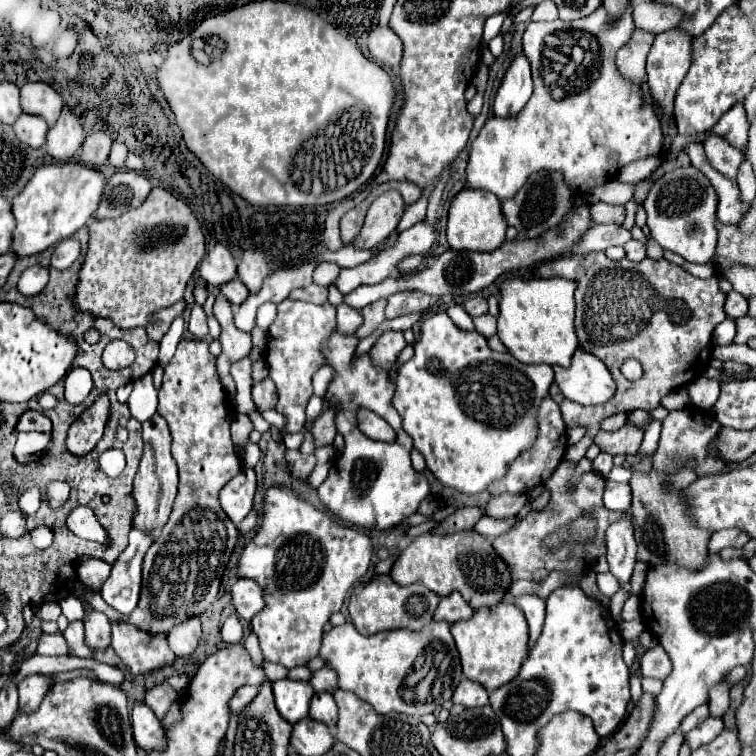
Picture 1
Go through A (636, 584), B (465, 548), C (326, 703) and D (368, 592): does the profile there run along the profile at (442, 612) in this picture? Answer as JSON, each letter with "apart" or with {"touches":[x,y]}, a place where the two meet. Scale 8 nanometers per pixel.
{"A":"apart","B":{"touches":[462,597]},"C":"apart","D":{"touches":[436,607]}}

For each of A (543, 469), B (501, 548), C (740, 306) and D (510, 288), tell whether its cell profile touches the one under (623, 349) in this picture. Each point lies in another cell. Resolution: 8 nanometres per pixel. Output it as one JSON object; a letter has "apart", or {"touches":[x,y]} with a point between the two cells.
{"A":{"touches":[562,415]},"B":{"touches":[570,460]},"C":{"touches":[724,305]},"D":{"touches":[573,299]}}

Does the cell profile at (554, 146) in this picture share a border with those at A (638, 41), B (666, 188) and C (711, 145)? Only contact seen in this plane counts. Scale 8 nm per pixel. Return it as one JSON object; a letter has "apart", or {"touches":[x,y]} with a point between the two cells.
{"A":{"touches":[618,70]},"B":"apart","C":"apart"}

